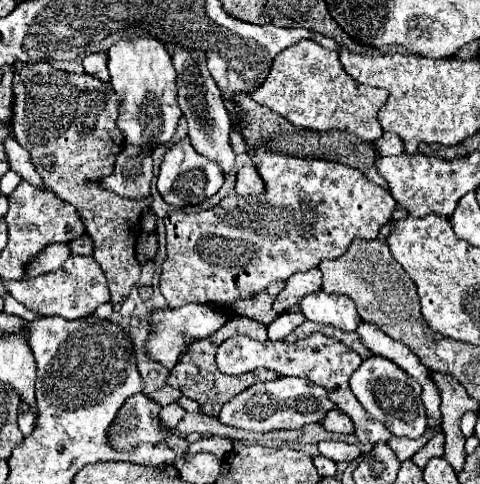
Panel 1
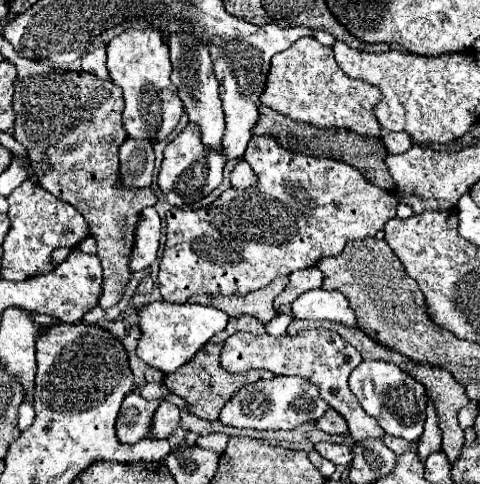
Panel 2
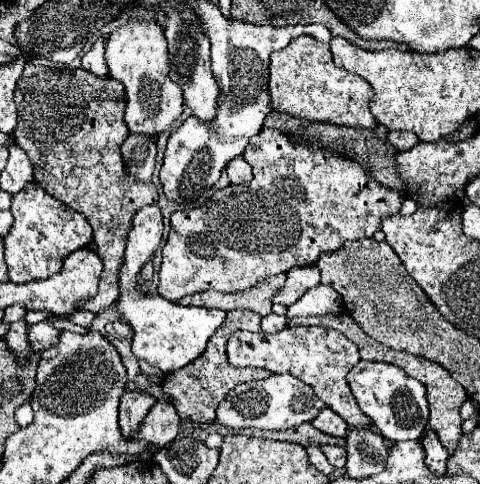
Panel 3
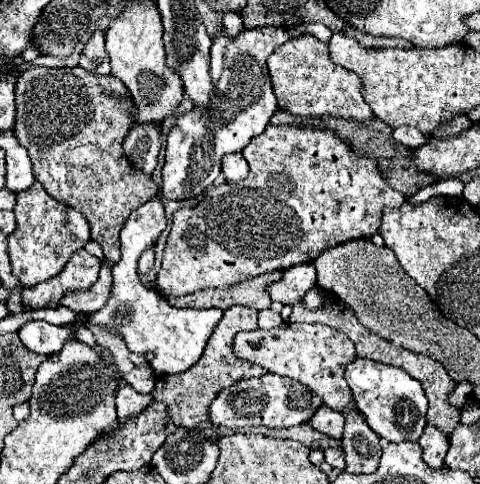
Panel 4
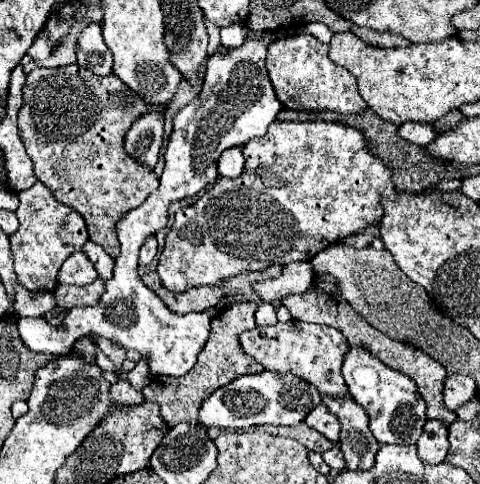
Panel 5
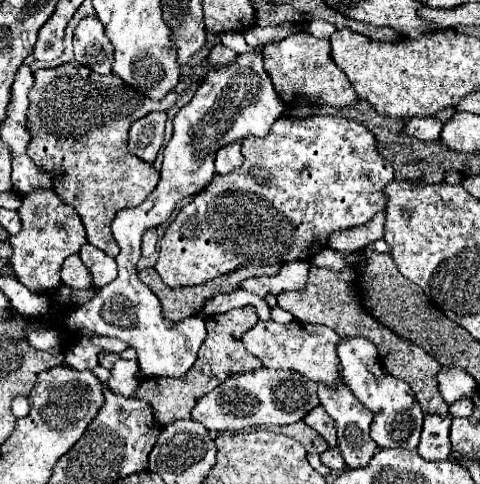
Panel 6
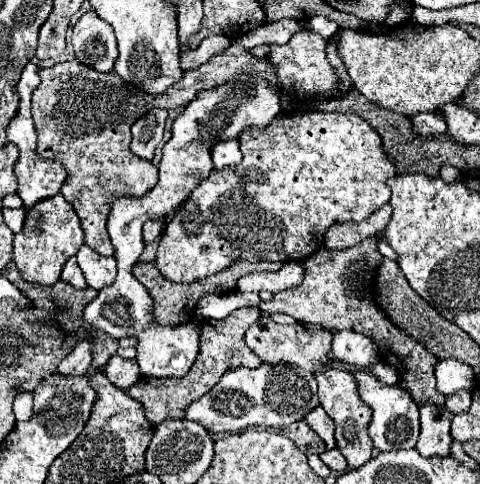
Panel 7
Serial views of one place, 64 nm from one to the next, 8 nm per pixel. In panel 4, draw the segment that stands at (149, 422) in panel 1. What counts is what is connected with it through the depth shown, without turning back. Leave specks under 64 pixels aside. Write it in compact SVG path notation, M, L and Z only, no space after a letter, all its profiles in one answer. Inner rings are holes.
M122 384L116 390L116 410L118 410L118 420L128 420L136 414L140 414L148 404L152 402L150 394L140 394L128 384Z

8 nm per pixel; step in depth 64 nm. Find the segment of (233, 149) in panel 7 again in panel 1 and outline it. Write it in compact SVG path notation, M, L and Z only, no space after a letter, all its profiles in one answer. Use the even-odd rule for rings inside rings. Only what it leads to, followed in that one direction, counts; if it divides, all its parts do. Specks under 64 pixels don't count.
M242 166L236 172L236 194L240 196L250 196L250 194L262 194L264 192L264 182L258 176L254 166Z

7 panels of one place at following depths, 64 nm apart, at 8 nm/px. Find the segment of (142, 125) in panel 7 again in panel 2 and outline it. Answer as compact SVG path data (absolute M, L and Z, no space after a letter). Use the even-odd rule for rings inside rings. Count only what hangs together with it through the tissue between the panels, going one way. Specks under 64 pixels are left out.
M125 140L119 148L119 163L126 188L148 188L152 184L154 150L150 140Z

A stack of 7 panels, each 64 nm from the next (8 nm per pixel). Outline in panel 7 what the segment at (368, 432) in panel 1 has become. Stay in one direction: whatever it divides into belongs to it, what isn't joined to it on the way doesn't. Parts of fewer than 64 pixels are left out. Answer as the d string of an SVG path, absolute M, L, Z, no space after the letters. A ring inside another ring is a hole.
M262 314L256 324L252 324L246 332L246 344L252 352L260 356L262 362L266 364L278 364L278 362L292 362L304 370L316 372L320 368L328 368L330 360L330 340L332 334L326 328L320 326L310 326L310 324L292 324L292 326L282 326L276 324L270 316Z

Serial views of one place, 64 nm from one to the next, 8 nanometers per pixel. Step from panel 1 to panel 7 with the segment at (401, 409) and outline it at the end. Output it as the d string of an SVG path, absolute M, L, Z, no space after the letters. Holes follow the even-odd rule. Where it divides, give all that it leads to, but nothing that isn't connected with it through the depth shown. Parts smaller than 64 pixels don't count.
M330 330L332 332L332 354L336 360L344 360L354 366L370 366L378 362L378 348L368 336L348 332L348 330ZM354 372L354 376L358 380L358 390L362 400L374 410L368 424L368 436L372 438L374 448L380 452L414 448L420 432L420 420L418 420L418 408L412 396L398 386L386 386L378 382L374 376L368 376L366 372Z

